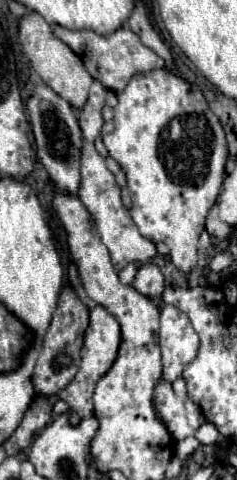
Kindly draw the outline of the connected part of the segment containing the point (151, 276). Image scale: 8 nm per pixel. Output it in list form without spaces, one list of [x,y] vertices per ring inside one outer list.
[[[147,263],[147,265],[141,265],[137,269],[137,275],[135,275],[135,283],[137,281],[143,281],[143,283],[153,283],[153,297],[159,297],[163,293],[163,273],[159,271],[157,265],[153,263]]]

